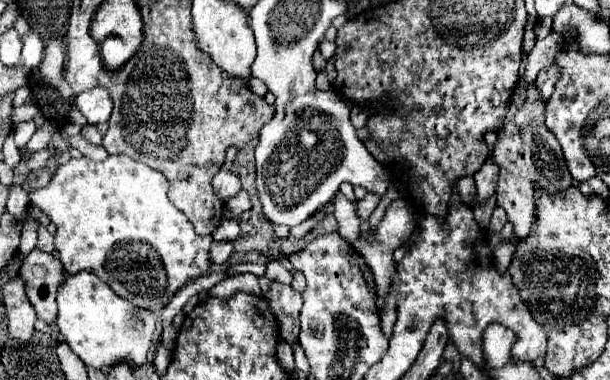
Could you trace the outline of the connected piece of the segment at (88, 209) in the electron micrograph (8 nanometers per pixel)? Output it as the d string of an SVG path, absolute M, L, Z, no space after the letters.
M108 156L104 162L94 162L88 158L72 158L68 164L62 164L58 168L58 172L54 174L52 182L46 188L40 188L36 192L30 194L30 202L34 206L38 206L42 212L46 212L50 216L50 220L56 224L56 234L54 234L54 248L60 252L60 262L66 270L66 274L78 274L82 270L88 270L92 274L96 274L98 278L102 278L104 282L108 282L108 286L114 288L116 294L120 294L120 298L132 302L134 306L152 310L152 312L160 312L170 300L172 296L178 292L178 288L182 288L184 284L188 284L190 280L208 274L208 268L212 264L210 260L210 246L212 246L212 236L198 236L194 232L194 226L190 224L190 220L168 200L166 196L168 192L168 180L164 178L164 174L160 174L158 170L132 160L130 156Z

